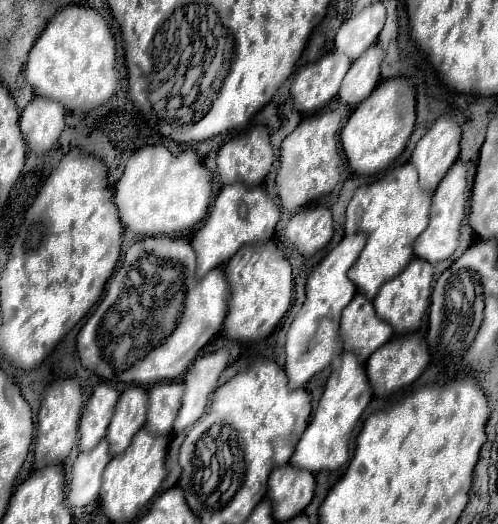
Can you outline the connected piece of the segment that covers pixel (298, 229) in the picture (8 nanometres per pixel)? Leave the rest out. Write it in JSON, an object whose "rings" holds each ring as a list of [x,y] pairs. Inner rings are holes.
{"rings":[[[307,207],[293,215],[285,229],[287,241],[309,259],[333,237],[333,219],[327,207]]]}

